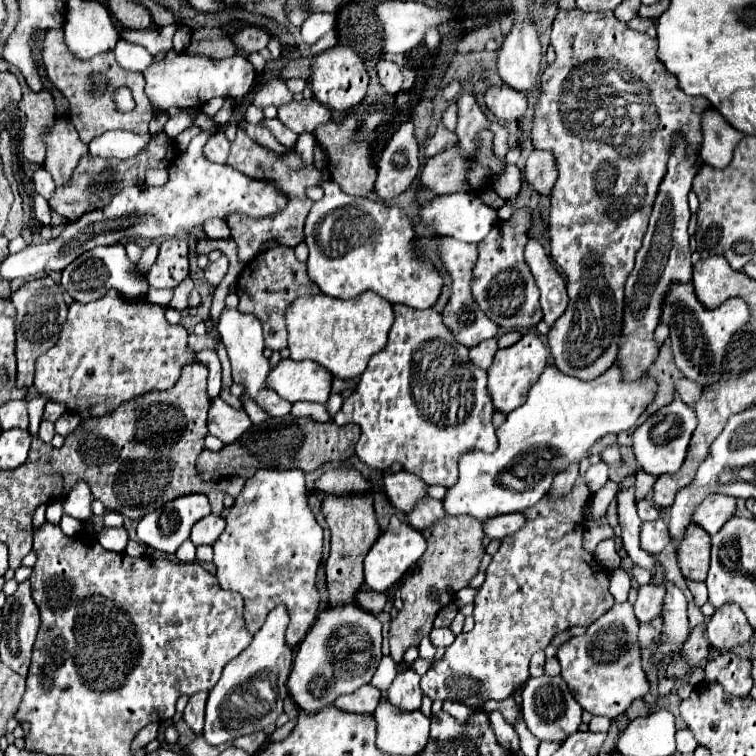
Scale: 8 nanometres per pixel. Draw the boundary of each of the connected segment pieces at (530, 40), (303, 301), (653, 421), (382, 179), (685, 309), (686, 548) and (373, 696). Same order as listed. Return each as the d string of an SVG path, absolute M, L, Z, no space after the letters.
M516 19L498 55L498 73L502 81L520 93L538 93L540 75L540 39L530 19Z
M368 291L360 297L340 301L324 293L306 295L296 299L286 309L288 327L288 349L294 361L316 361L338 379L358 377L372 355L380 353L388 343L388 333L394 323L392 303L384 301L378 293Z
M676 399L670 405L662 407L658 413L654 413L646 423L636 427L636 431L634 431L632 449L634 449L634 455L640 463L640 467L652 475L676 473L686 459L690 437L692 437L696 425L698 425L696 413L692 407L684 405L684 401Z
M408 119L396 129L390 143L382 151L380 161L376 163L378 179L374 191L380 199L398 197L412 185L420 169L418 153L420 145L414 135L414 121Z
M674 281L662 301L660 323L670 325L670 343L672 343L672 355L676 367L684 377L692 379L702 389L712 381L720 381L722 377L720 369L722 369L726 345L728 341L732 341L736 329L742 329L748 321L750 321L750 309L740 297L738 299L730 297L720 307L708 309L696 299L692 283Z
M688 525L686 539L678 549L678 565L682 575L690 581L706 581L708 563L710 563L710 535L700 529L700 525Z
M364 685L360 689L356 689L354 693L342 695L334 701L334 705L338 709L344 709L346 713L354 711L354 713L374 713L376 705L380 699L380 691L374 685Z

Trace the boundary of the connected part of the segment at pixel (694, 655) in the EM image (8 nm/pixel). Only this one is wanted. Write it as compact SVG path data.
M704 627L692 629L688 641L684 641L684 657L692 661L692 667L698 667L708 659L708 639L704 635Z

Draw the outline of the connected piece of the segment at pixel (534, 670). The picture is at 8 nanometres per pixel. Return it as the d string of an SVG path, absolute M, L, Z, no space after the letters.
M538 651L538 653L532 655L532 661L530 661L530 677L540 677L542 675L544 661L546 661L544 651Z

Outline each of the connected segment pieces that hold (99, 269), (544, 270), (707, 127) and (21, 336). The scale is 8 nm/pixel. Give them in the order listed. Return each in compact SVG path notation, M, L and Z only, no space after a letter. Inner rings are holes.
M112 245L112 247L96 247L88 253L82 253L76 261L72 261L62 271L62 287L70 293L74 301L90 303L100 299L108 289L116 289L124 299L130 299L130 297L138 299L138 297L144 297L150 285L146 277L138 271L138 267L128 261L124 245Z
M530 239L526 245L526 263L532 269L532 275L540 287L540 305L544 313L544 323L552 325L568 305L568 293L566 293L566 281L552 265L550 257L544 253L542 245L536 239Z
M706 109L702 117L702 163L712 167L728 165L732 159L732 143L740 143L742 137L744 135L728 125L728 121L716 109Z
M32 279L24 283L16 293L12 293L12 303L16 307L16 359L18 359L18 375L16 375L16 387L32 387L32 373L36 359L52 349L52 345L58 339L58 333L62 331L62 325L66 321L66 303L62 297L62 289L50 279Z

